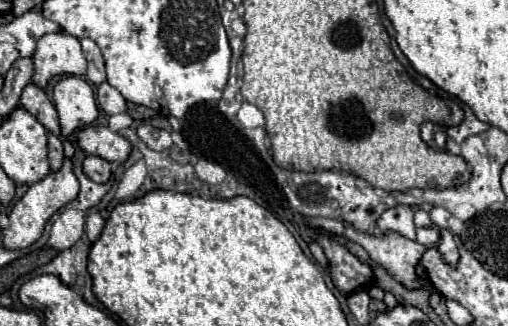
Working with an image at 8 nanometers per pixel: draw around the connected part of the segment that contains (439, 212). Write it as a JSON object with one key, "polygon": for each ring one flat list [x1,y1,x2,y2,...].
{"polygon":[[434,207,434,209,430,211,430,219,432,219,432,223,434,223,438,229,448,229,448,231,450,231,450,227,448,227,448,217,452,217,452,213,446,211,444,207]]}

